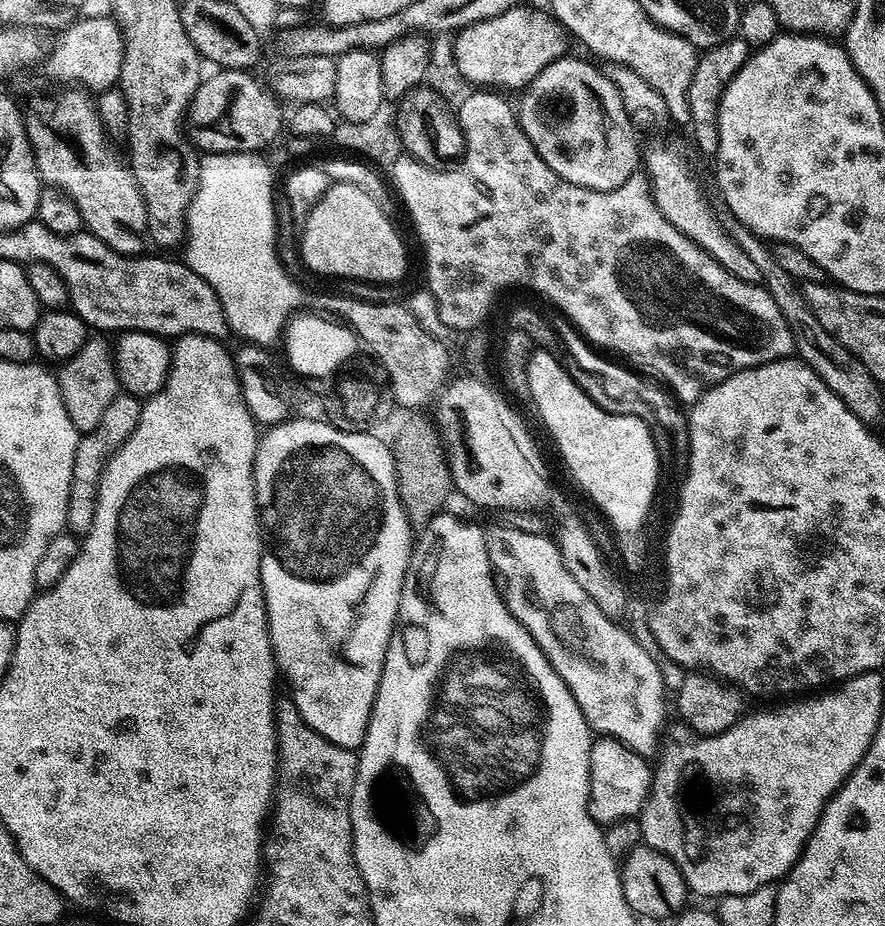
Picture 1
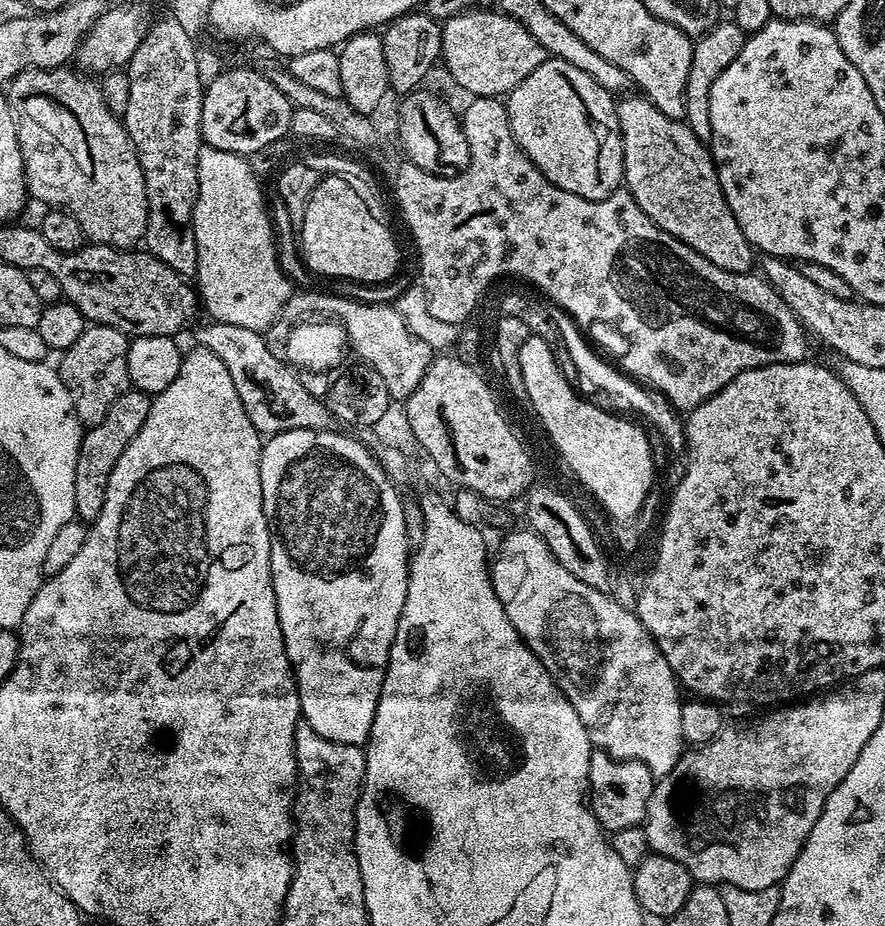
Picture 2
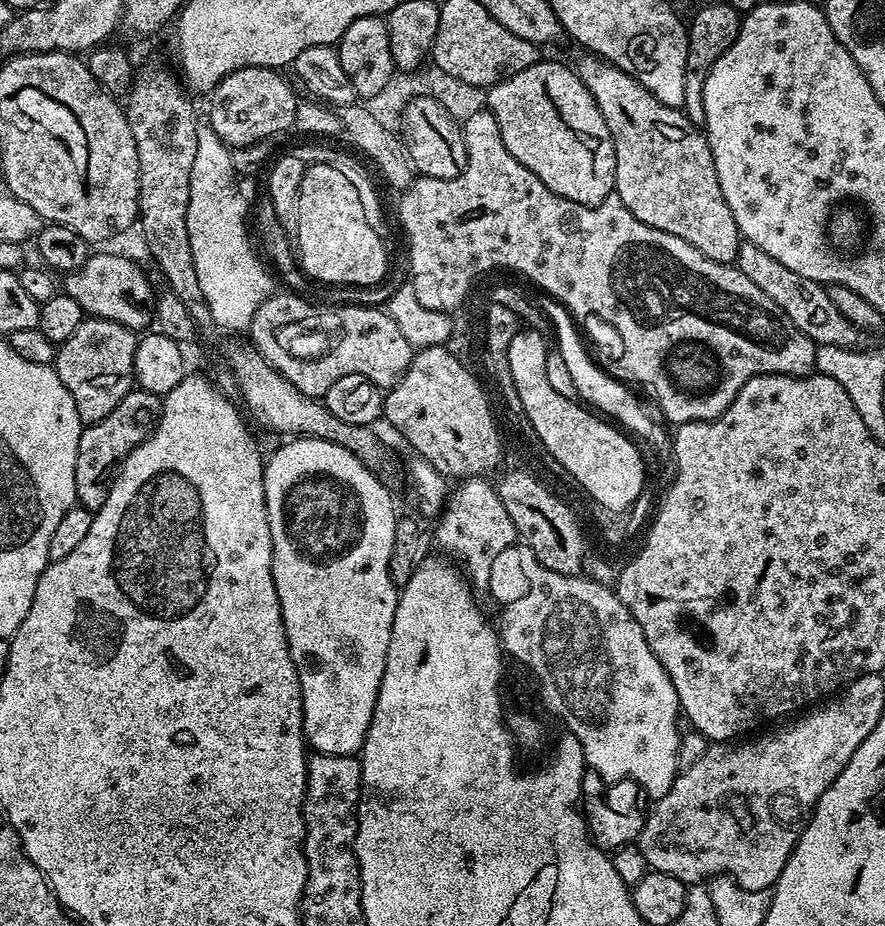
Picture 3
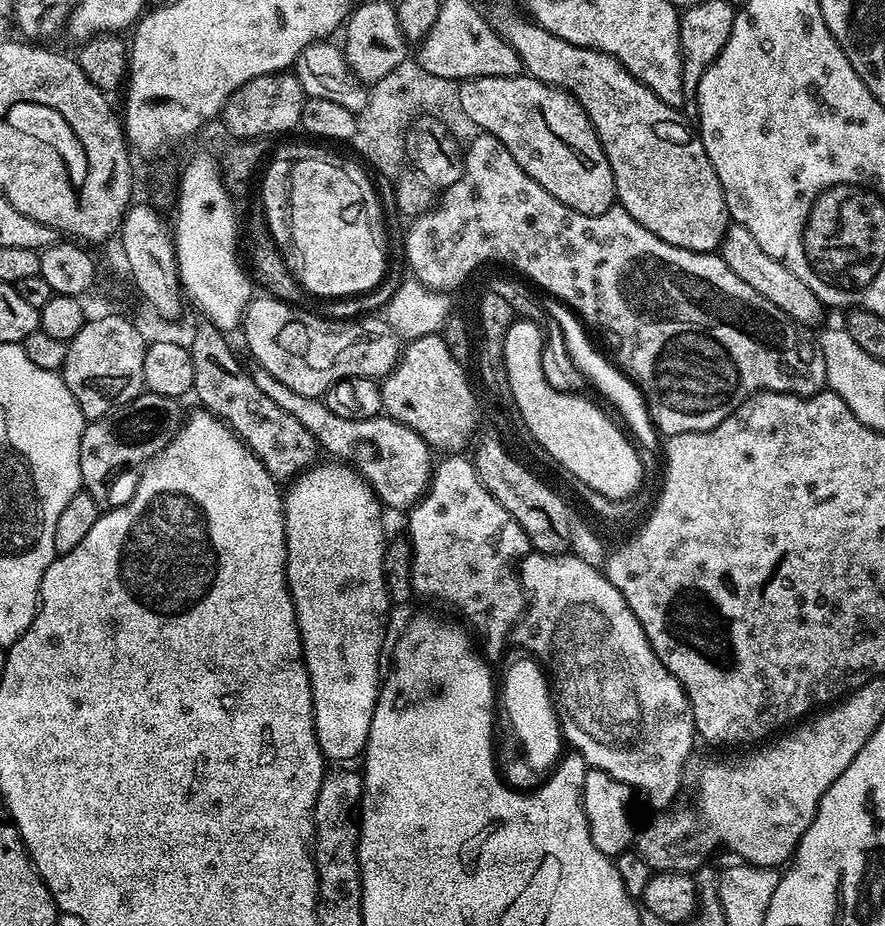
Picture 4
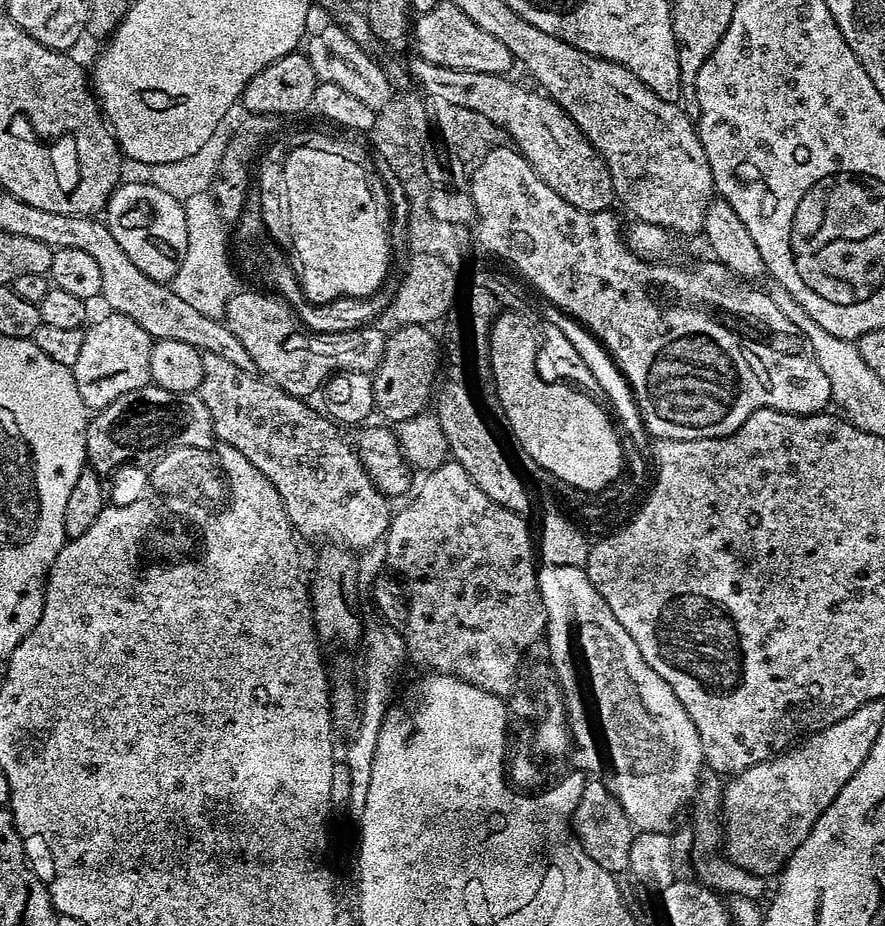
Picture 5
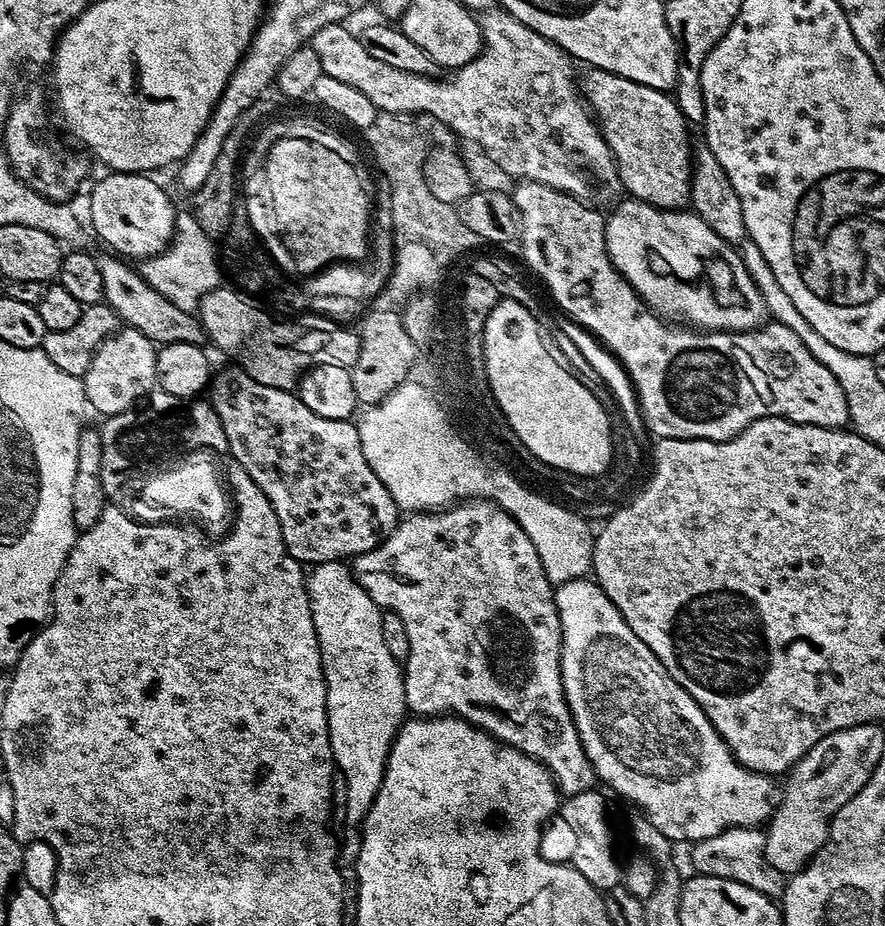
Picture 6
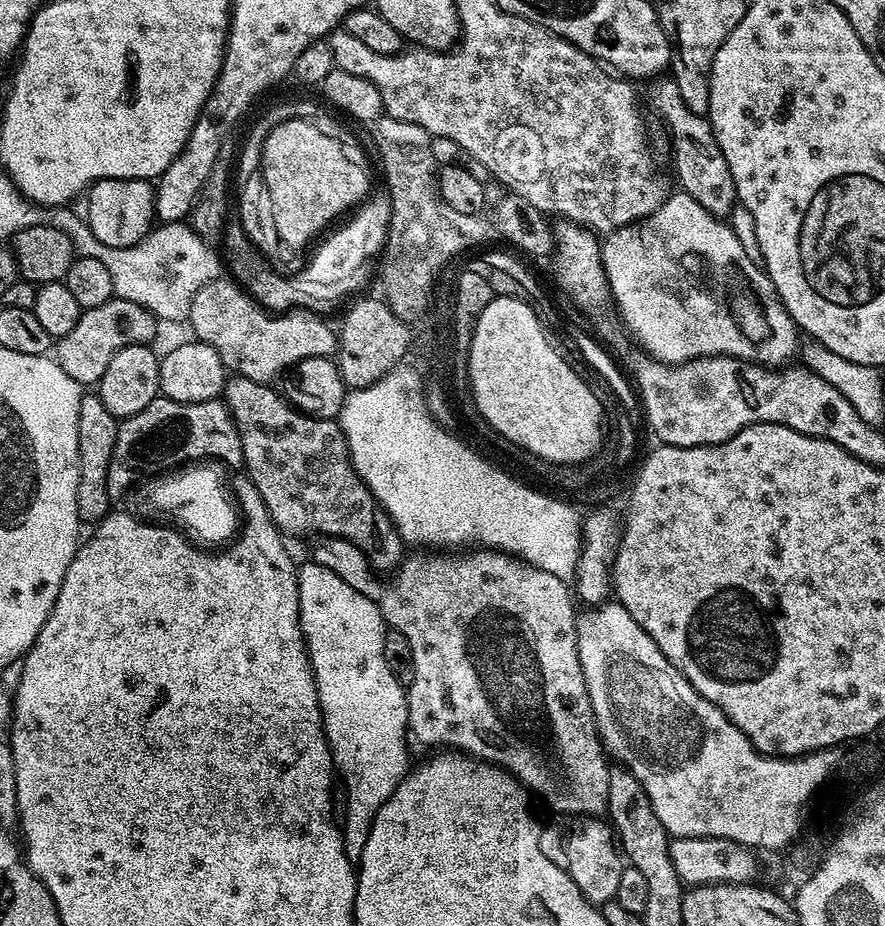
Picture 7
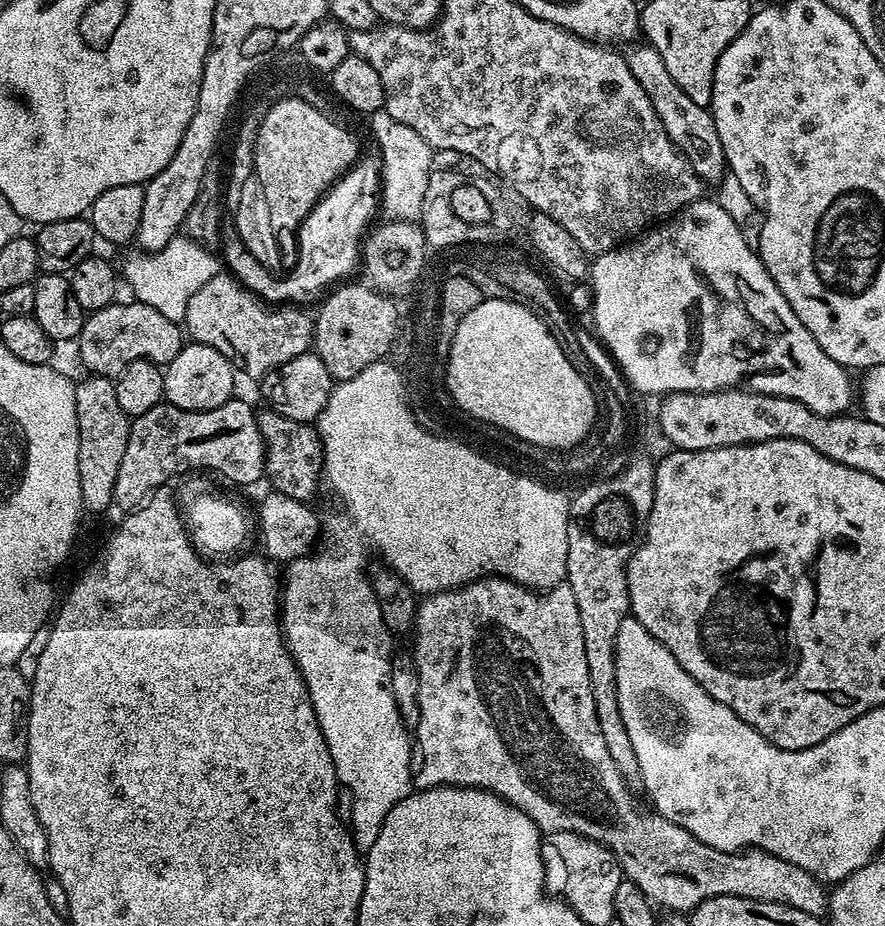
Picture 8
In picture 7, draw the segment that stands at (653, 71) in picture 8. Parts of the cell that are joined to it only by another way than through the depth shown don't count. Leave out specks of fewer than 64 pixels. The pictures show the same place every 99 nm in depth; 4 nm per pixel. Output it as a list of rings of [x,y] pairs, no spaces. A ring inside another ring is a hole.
[[[661,74],[649,84],[652,85],[648,88],[648,100],[652,103],[653,110],[664,119],[664,124],[672,135],[672,164],[680,179],[679,187],[690,194],[690,198],[694,198],[702,210],[712,216],[728,218],[738,204],[736,187],[734,178],[730,178],[730,166],[726,166],[726,157],[714,138],[712,123],[707,116],[694,114],[694,110],[682,102],[682,94],[678,94],[678,86],[671,75]]]

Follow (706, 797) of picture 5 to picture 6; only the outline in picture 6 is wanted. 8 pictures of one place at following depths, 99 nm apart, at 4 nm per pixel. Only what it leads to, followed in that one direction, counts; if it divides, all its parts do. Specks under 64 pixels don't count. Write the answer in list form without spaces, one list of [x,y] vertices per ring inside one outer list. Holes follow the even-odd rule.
[[[732,827],[724,828],[711,838],[695,841],[692,845],[690,860],[692,870],[697,875],[730,878],[742,882],[767,897],[778,900],[784,895],[787,884],[785,873],[769,863],[765,854],[767,833],[760,828]]]

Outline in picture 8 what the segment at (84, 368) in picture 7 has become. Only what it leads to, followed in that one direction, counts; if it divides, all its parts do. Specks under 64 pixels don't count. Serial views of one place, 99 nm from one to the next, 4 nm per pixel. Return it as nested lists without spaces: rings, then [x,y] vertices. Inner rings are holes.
[[[114,302],[102,310],[87,313],[82,330],[74,344],[74,347],[80,351],[81,362],[88,367],[87,371],[93,376],[115,378],[120,376],[122,370],[126,370],[126,366],[130,366],[130,362],[135,360],[148,360],[151,364],[161,366],[168,365],[179,354],[182,347],[182,339],[180,340],[180,332],[182,336],[181,325],[170,318],[162,318],[162,314],[158,314],[158,310],[154,310],[145,304],[139,302],[120,303]]]

